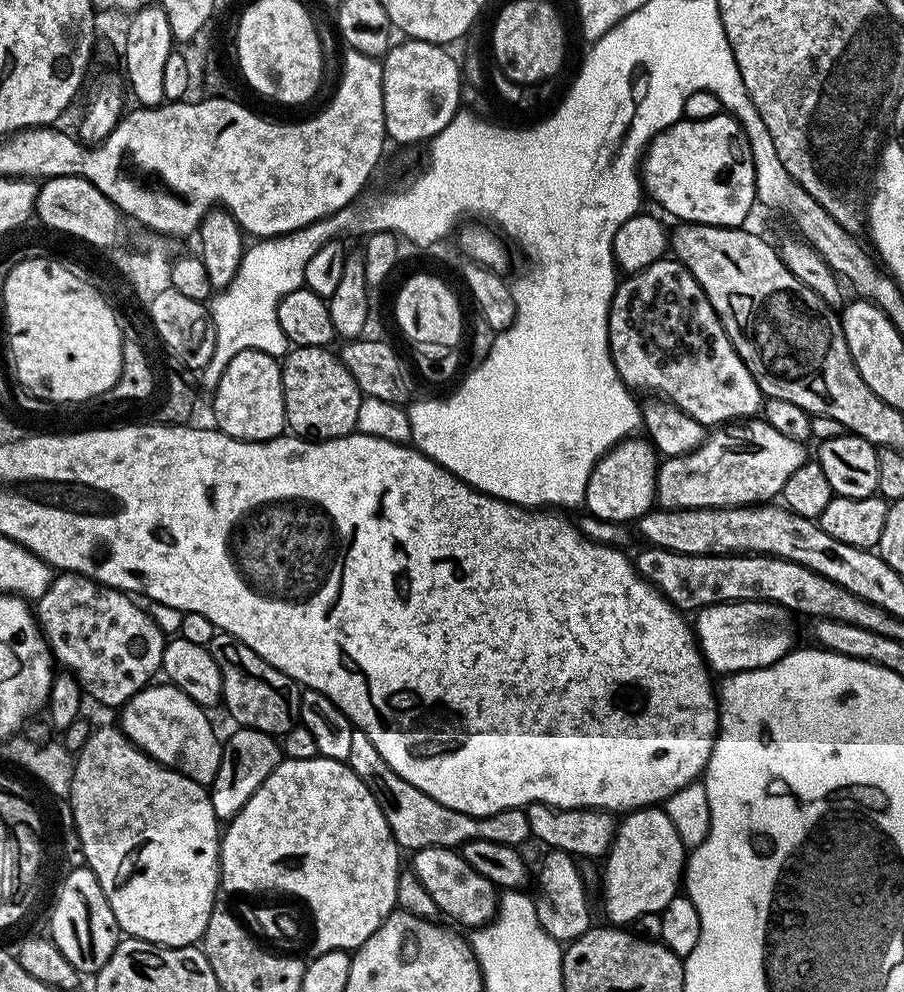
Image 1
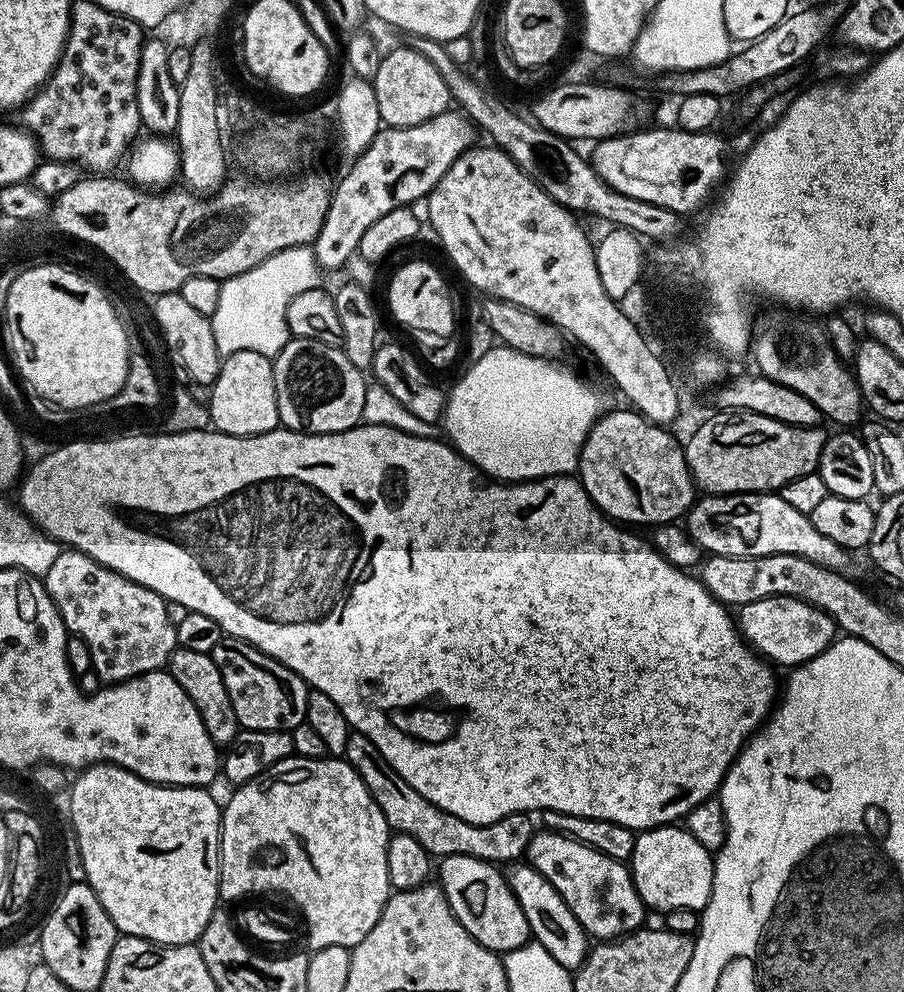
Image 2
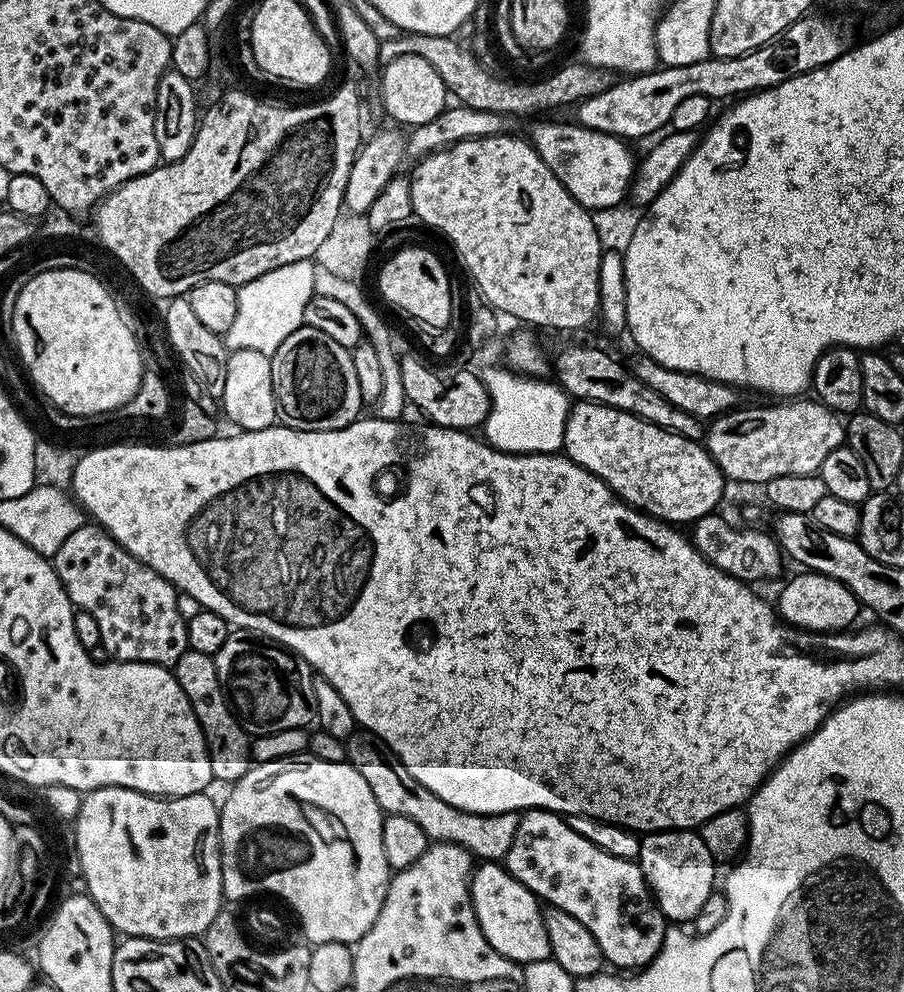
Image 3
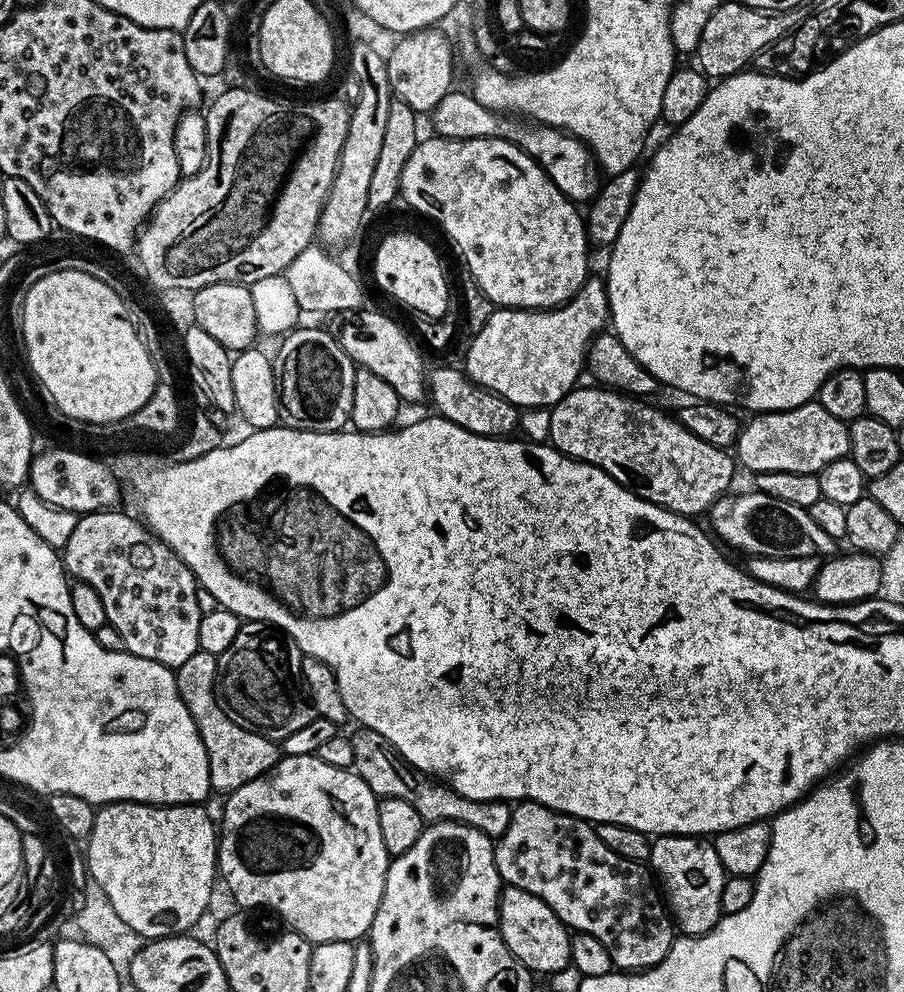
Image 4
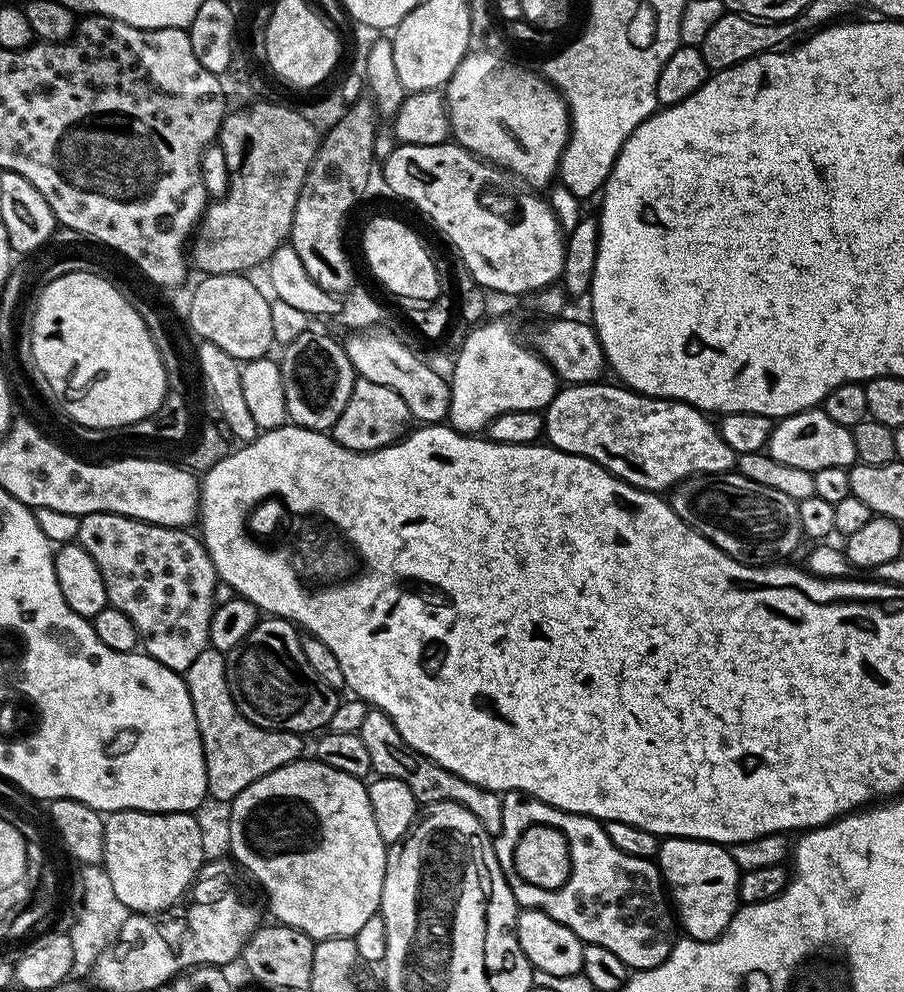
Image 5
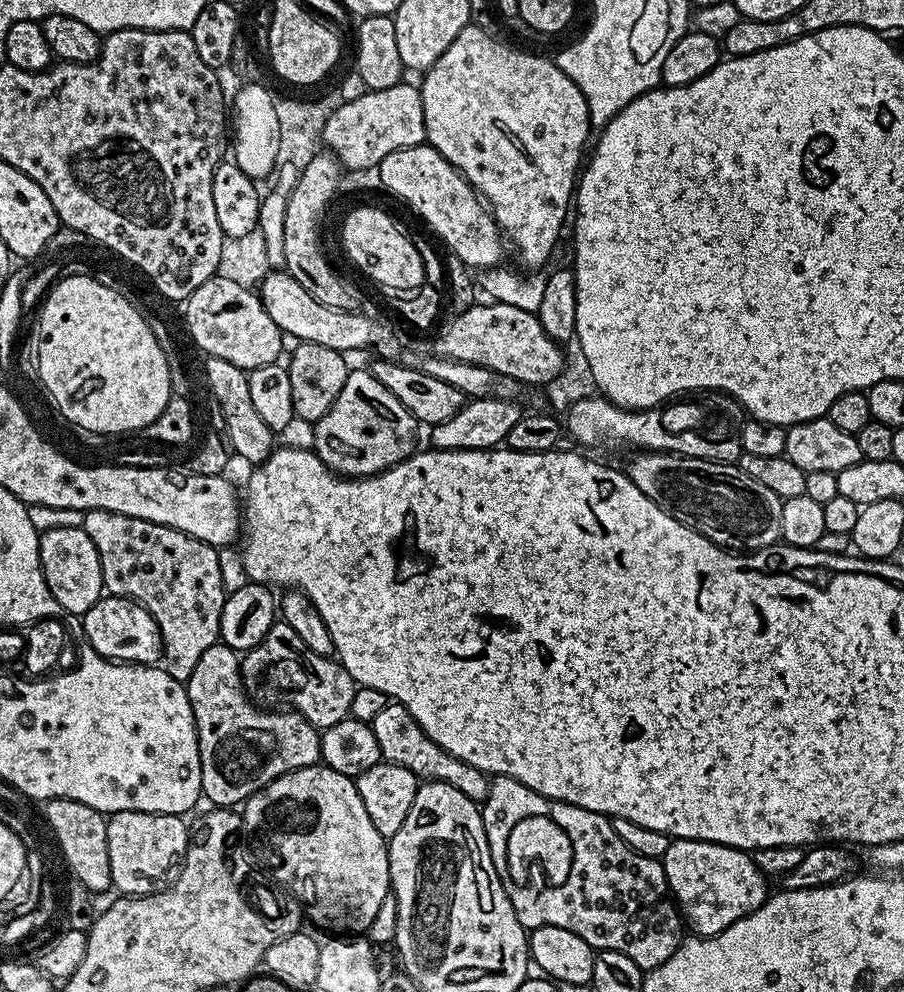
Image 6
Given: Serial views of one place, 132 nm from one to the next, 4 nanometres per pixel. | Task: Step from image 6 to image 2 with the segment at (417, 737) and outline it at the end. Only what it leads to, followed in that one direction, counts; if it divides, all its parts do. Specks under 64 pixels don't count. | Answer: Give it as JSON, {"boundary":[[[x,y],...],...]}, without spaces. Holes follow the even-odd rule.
{"boundary":[[[353,731],[349,735],[343,759],[348,761],[349,766],[358,774],[358,778],[362,778],[366,790],[382,810],[389,829],[392,832],[410,834],[410,838],[426,846],[426,850],[433,858],[469,856],[487,860],[488,863],[497,866],[505,866],[504,864],[511,865],[519,861],[527,853],[534,831],[533,817],[529,813],[506,814],[498,818],[498,822],[489,824],[466,822],[434,806],[434,802],[418,794],[418,790],[414,790],[414,786],[410,786],[410,782],[406,782],[406,778],[402,778],[402,774],[398,774],[398,770],[394,770],[394,766],[390,766],[386,758],[382,758],[378,746],[374,746],[374,742],[370,742],[370,738],[362,732]]]}

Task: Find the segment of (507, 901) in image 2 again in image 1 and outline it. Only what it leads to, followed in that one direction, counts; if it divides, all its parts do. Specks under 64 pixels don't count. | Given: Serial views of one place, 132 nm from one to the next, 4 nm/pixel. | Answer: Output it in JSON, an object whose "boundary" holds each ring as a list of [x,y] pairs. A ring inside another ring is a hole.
{"boundary":[[[423,848],[411,853],[410,870],[426,886],[430,898],[438,902],[441,913],[460,924],[465,924],[468,930],[475,930],[481,924],[492,919],[498,903],[498,889],[486,877],[478,874],[470,862],[454,848]]]}

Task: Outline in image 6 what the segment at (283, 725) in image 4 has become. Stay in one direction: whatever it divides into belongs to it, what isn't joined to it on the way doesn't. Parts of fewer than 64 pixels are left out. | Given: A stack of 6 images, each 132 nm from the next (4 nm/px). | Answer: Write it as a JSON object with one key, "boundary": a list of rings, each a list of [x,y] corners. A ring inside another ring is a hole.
{"boundary":[[[283,622],[273,624],[258,646],[243,653],[240,677],[248,699],[256,707],[276,710],[287,706],[291,711],[305,716],[317,730],[349,719],[358,687],[339,659],[314,654],[314,650],[310,650],[310,646],[298,638],[298,633]]]}

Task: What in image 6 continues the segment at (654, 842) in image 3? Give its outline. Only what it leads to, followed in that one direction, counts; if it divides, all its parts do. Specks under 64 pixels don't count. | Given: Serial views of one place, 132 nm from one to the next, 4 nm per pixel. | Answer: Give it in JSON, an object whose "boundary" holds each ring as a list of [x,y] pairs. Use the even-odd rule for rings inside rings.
{"boundary":[[[673,839],[662,858],[664,873],[668,879],[668,891],[672,893],[687,927],[692,928],[697,937],[717,936],[725,932],[731,924],[748,916],[764,905],[770,895],[769,881],[766,879],[755,859],[747,851],[731,848],[725,844],[711,844],[708,840]]]}

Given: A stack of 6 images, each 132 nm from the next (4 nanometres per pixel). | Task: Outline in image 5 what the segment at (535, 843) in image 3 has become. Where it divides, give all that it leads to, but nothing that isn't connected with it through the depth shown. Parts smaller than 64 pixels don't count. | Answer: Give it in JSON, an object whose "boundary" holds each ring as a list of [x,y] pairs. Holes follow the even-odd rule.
{"boundary":[[[505,792],[502,799],[502,830],[494,837],[494,847],[498,866],[521,909],[533,908],[550,914],[554,922],[562,922],[562,926],[569,928],[585,944],[597,944],[610,950],[610,954],[618,954],[618,958],[622,958],[630,970],[657,968],[666,962],[678,939],[678,924],[659,867],[652,860],[622,854],[622,850],[610,842],[604,824],[591,816],[563,812],[522,792]],[[534,820],[550,820],[552,824],[560,824],[566,836],[572,840],[574,870],[570,884],[562,892],[556,892],[556,886],[552,894],[550,886],[520,886],[518,878],[505,876],[510,872],[512,848],[514,844],[520,844],[520,830]]]}

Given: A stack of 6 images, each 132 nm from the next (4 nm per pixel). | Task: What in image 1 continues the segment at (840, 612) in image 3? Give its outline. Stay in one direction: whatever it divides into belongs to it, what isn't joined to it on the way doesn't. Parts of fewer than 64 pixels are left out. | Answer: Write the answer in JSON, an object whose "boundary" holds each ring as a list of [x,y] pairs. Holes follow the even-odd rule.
{"boundary":[[[769,600],[711,604],[695,613],[694,635],[700,655],[713,673],[749,672],[751,668],[770,666],[782,659],[787,652],[793,651],[797,641],[795,642],[796,628],[792,625],[792,620],[793,613]]]}

